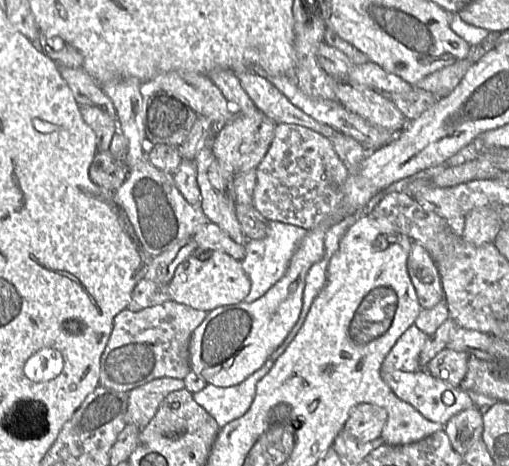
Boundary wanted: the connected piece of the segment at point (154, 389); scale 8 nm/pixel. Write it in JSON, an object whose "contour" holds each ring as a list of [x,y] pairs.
{"contour":[[[161,377],[145,383],[128,392],[128,407],[125,423],[146,427],[154,418],[159,405],[165,397],[185,387],[182,379]]]}

